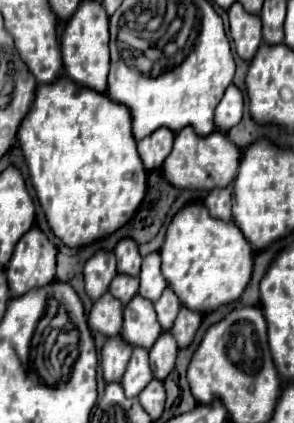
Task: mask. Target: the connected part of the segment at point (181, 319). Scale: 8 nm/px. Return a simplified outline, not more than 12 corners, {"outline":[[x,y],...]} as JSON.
{"outline":[[180,308],[172,326],[178,346],[194,340],[200,312]]}

